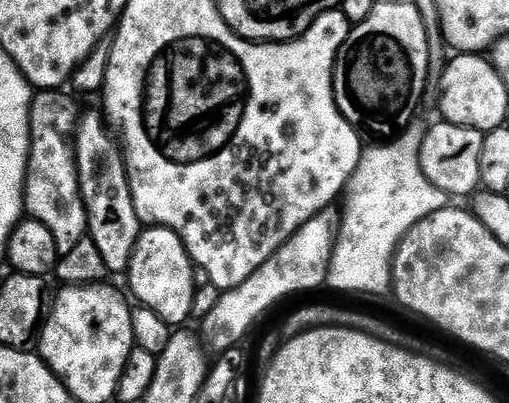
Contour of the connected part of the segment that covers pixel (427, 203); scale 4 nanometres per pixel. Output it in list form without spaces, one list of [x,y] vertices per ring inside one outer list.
[[[414,121],[392,141],[364,152],[351,180],[351,219],[343,223],[343,236],[329,262],[328,286],[337,291],[358,291],[361,295],[381,295],[393,285],[393,256],[401,239],[423,217],[447,206],[447,196],[423,173],[421,146],[426,124]]]

